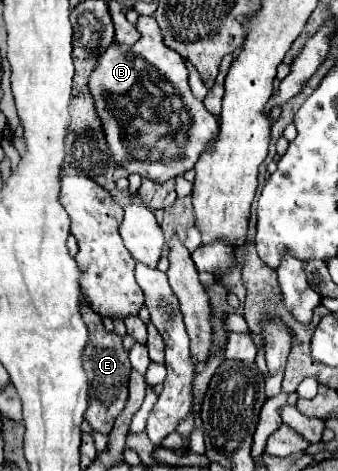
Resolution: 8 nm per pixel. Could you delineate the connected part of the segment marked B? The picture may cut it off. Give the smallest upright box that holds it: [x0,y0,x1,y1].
[88,16,218,184]

